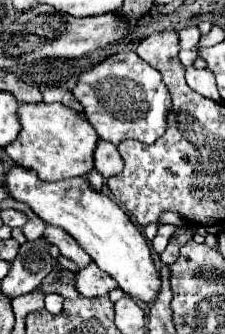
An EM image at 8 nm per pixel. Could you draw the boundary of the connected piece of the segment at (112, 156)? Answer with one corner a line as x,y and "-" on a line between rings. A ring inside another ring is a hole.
97,142
95,150
95,170
107,180
111,176
117,176
123,170
123,160
117,152
117,146
111,142

